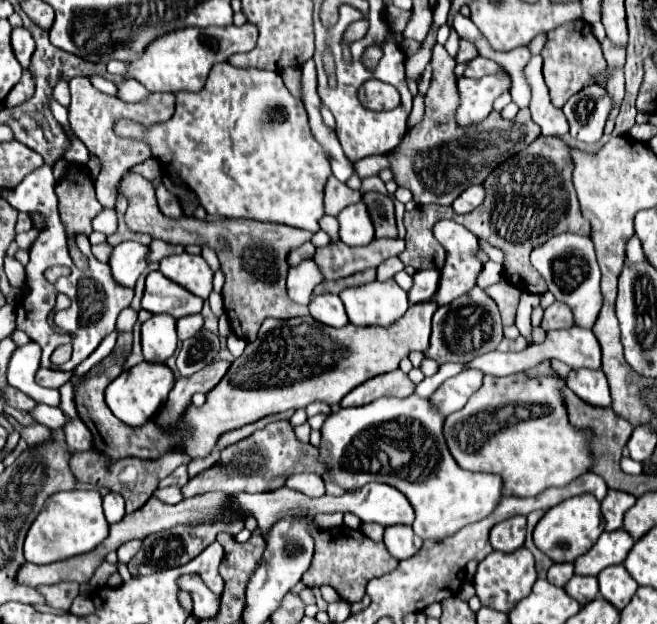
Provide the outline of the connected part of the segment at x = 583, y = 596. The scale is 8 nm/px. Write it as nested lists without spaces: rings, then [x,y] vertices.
[[[574,575],[566,585],[564,585],[566,593],[570,597],[574,597],[580,605],[586,605],[590,603],[592,599],[598,597],[598,579],[596,577],[580,577],[580,575]]]

